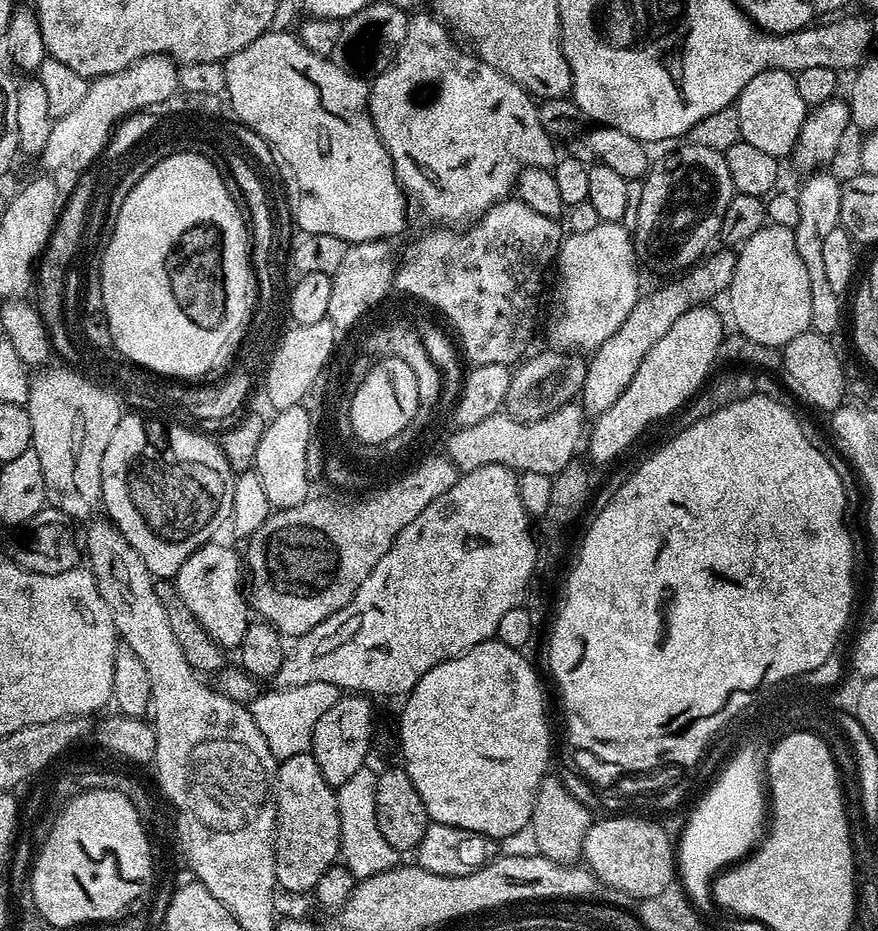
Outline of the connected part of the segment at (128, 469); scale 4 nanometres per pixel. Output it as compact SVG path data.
M140 414L121 415L118 426L110 438L110 446L106 446L106 454L102 454L102 482L100 483L102 486L102 508L106 513L107 519L111 520L115 524L116 529L124 535L126 542L130 542L130 546L134 546L134 550L138 550L142 562L146 562L146 566L152 572L153 577L175 578L182 566L182 562L186 562L186 558L190 558L190 554L194 554L194 550L198 550L203 544L209 543L215 537L212 535L223 524L225 527L231 521L236 476L219 443L213 437L211 440L210 437L203 436L200 432L191 432L188 428L167 428L166 425L159 424L156 420L159 419L145 418Z

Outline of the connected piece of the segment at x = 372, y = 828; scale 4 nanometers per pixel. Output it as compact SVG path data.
M371 766L359 768L342 786L336 789L338 802L338 822L340 823L339 859L357 881L379 872L385 872L401 863L401 853L386 842L382 830L378 830L378 810L374 810L374 790L376 789L377 769Z

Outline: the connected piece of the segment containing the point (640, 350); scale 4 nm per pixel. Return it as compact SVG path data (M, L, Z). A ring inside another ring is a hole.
M713 251L705 255L695 267L675 279L678 281L674 284L658 288L649 296L648 293L641 295L634 310L630 310L626 322L622 322L622 326L591 353L587 361L588 373L584 379L584 387L580 389L578 397L579 403L589 417L601 416L606 410L610 410L610 406L614 406L614 402L618 402L618 394L622 394L622 390L630 386L630 378L634 378L634 370L642 366L642 358L646 358L650 346L655 346L664 337L666 330L670 330L670 326L674 326L674 322L678 322L678 318L686 314L686 310L705 305L719 292L720 295L727 293L730 278L734 278L736 252L720 251L724 252Z

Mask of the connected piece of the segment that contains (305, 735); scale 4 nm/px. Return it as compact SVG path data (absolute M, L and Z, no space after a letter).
M312 682L294 688L273 689L257 695L250 705L255 724L261 730L270 752L277 761L285 760L311 749L314 726L319 718L339 700L340 690L332 683Z

